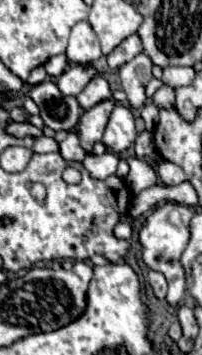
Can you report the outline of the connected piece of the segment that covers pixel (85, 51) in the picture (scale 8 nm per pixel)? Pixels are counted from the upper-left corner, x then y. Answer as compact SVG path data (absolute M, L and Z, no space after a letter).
M79 21L71 29L71 37L69 37L65 55L71 63L81 63L81 65L89 65L101 57L99 39L87 21Z

